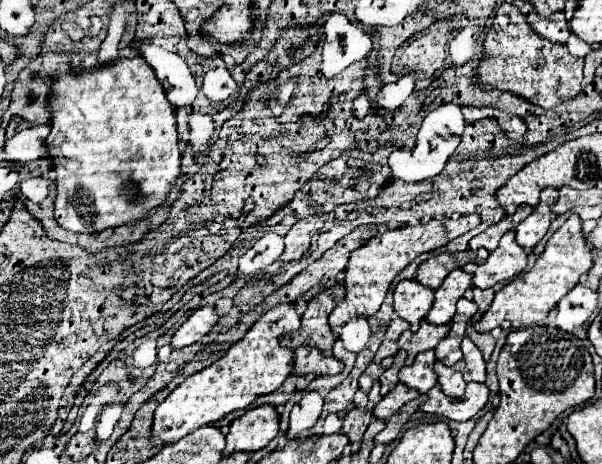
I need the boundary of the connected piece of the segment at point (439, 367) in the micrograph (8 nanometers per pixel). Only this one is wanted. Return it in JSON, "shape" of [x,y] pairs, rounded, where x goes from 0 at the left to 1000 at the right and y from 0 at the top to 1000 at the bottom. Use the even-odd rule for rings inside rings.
{"shape":[[[724,778],[721,782],[721,800],[728,808],[728,830],[731,830],[731,838],[734,838],[738,851],[754,856],[754,860],[767,856],[767,843],[774,834],[774,825],[767,817],[767,800],[771,800],[771,782],[767,778],[757,782],[757,787],[751,787],[751,791],[741,791],[738,782]]]}

